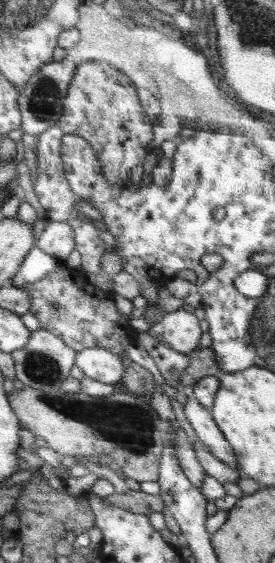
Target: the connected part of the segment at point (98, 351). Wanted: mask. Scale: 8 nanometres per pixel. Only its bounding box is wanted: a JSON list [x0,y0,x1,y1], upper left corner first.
[77,347,127,384]

